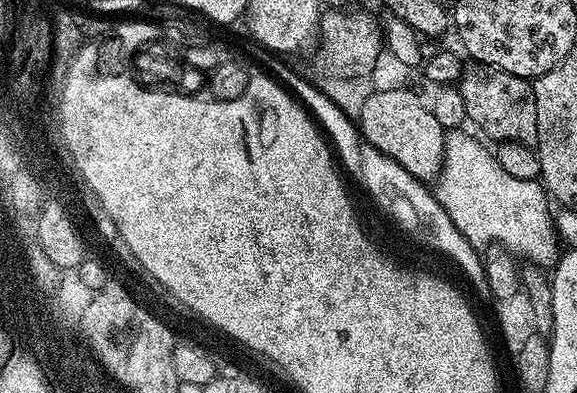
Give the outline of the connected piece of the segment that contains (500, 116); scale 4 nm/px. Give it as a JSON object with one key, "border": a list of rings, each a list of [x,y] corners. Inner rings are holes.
{"border":[[[472,62],[465,65],[458,89],[465,116],[477,126],[475,129],[485,139],[493,138],[493,143],[496,144],[521,142],[527,146],[532,146],[537,141],[538,108],[534,104],[534,92],[529,79],[514,76],[497,66]]]}

